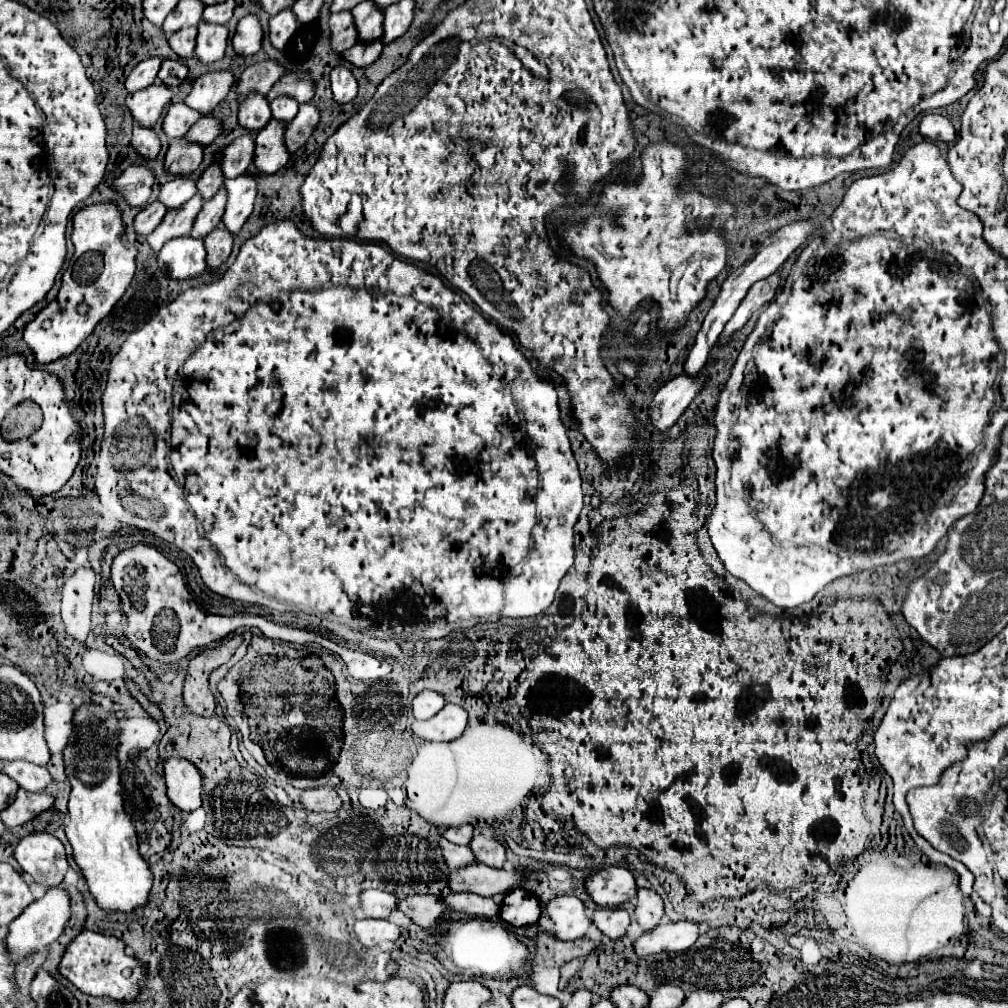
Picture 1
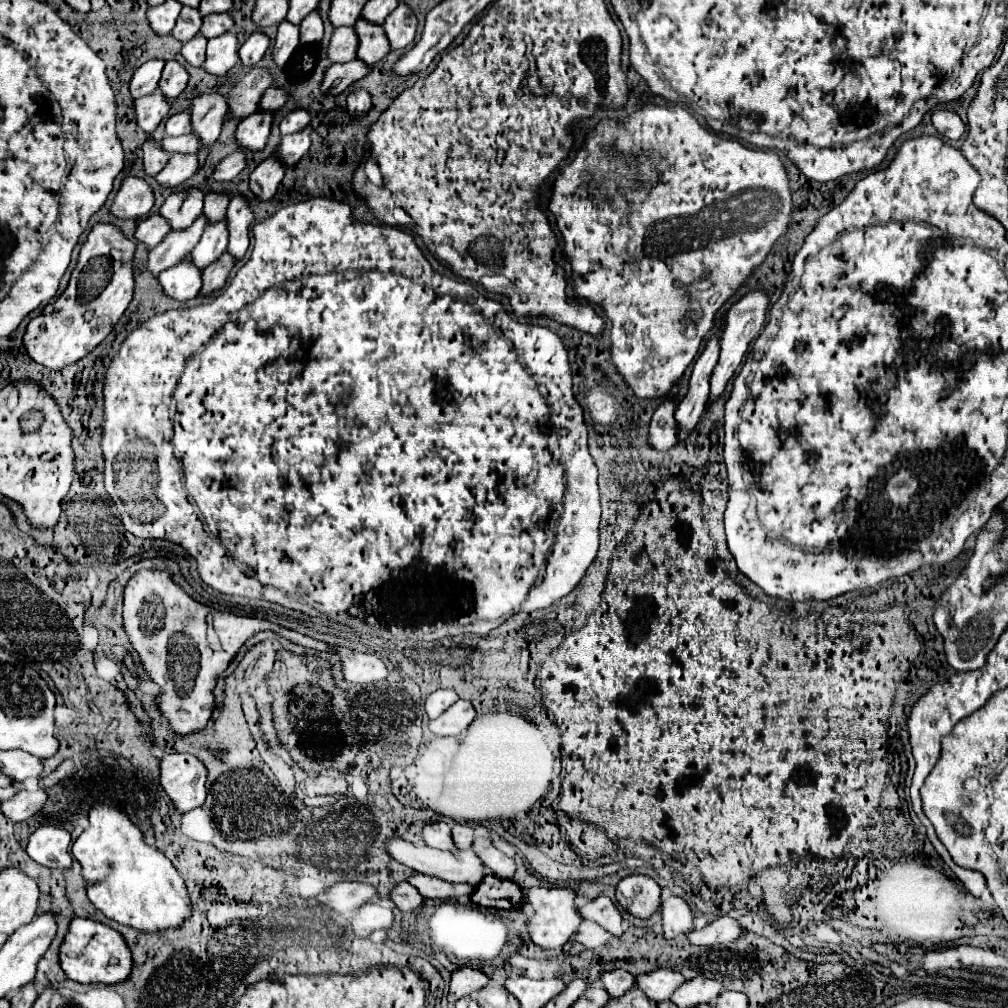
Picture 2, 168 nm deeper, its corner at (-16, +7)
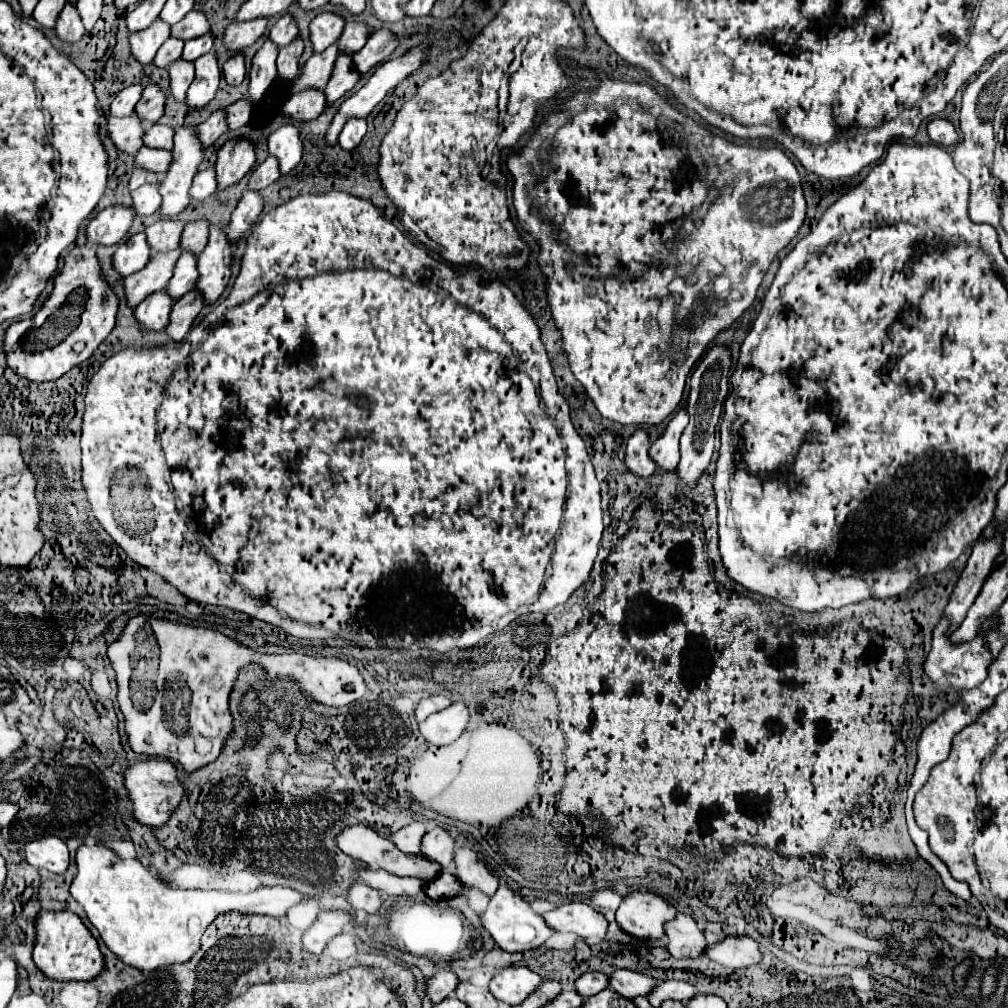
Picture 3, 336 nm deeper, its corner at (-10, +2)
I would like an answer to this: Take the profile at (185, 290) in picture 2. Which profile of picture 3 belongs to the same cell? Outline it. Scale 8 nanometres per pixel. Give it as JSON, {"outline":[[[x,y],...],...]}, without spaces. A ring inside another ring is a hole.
{"outline":[[[162,289],[162,293],[152,293],[136,307],[136,317],[144,329],[164,329],[170,323],[172,305],[174,301],[170,301],[170,297],[166,297],[166,289]]]}

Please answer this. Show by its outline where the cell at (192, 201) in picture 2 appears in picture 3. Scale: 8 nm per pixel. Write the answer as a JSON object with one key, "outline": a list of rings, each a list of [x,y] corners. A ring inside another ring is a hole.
{"outline":[[[160,219],[154,225],[146,227],[146,237],[152,247],[152,255],[178,247],[184,225],[186,223],[180,219]]]}

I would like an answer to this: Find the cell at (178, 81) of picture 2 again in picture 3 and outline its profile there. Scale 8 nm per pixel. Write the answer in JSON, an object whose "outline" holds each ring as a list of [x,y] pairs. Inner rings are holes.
{"outline":[[[146,85],[142,91],[142,99],[136,105],[136,113],[144,123],[156,123],[164,113],[166,93],[160,85]]]}

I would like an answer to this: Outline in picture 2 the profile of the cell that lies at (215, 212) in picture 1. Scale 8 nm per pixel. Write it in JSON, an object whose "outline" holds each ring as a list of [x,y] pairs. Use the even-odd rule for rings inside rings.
{"outline":[[[224,222],[208,224],[202,234],[202,240],[198,242],[198,246],[190,254],[192,264],[198,270],[204,270],[206,266],[216,262],[224,254],[224,244],[228,244],[228,234],[224,228]]]}

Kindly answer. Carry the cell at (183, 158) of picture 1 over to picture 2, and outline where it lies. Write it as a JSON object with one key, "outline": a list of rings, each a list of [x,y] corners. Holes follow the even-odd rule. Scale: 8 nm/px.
{"outline":[[[196,154],[192,156],[170,156],[168,164],[162,168],[162,172],[156,176],[156,182],[164,188],[174,188],[182,182],[186,182],[190,176],[196,174]]]}

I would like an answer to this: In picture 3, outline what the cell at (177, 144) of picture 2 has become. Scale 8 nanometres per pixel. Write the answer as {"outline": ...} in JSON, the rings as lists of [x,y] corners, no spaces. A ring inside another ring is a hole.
{"outline":[[[142,147],[136,153],[136,165],[156,171],[156,173],[166,173],[166,169],[170,167],[170,157],[172,153],[168,149],[146,149]]]}

